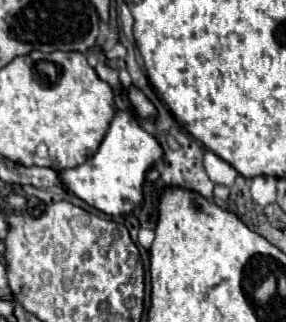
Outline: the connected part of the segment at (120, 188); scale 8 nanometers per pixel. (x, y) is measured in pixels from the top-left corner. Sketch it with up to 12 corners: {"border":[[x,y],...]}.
{"border":[[116,112],[98,152],[58,176],[108,216],[142,204],[162,146]]}

